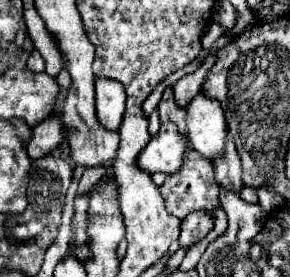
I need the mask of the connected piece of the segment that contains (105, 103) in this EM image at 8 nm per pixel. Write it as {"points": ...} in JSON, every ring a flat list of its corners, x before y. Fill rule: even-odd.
{"points":[[97,77,95,101,97,101,97,117,101,125,117,131,125,113,125,87,117,79]]}

